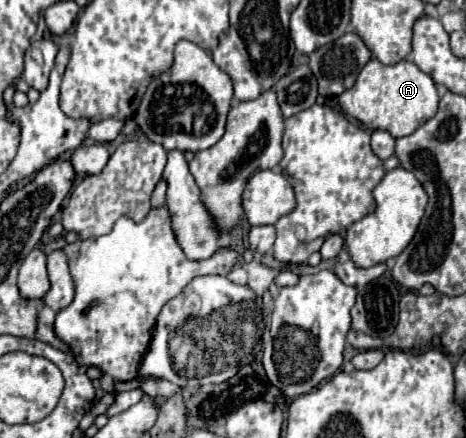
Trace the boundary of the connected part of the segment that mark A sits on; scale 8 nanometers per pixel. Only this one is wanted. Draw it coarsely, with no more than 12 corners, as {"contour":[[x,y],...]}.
{"contour":[[376,58],[338,96],[347,118],[394,138],[436,114],[434,80]]}

